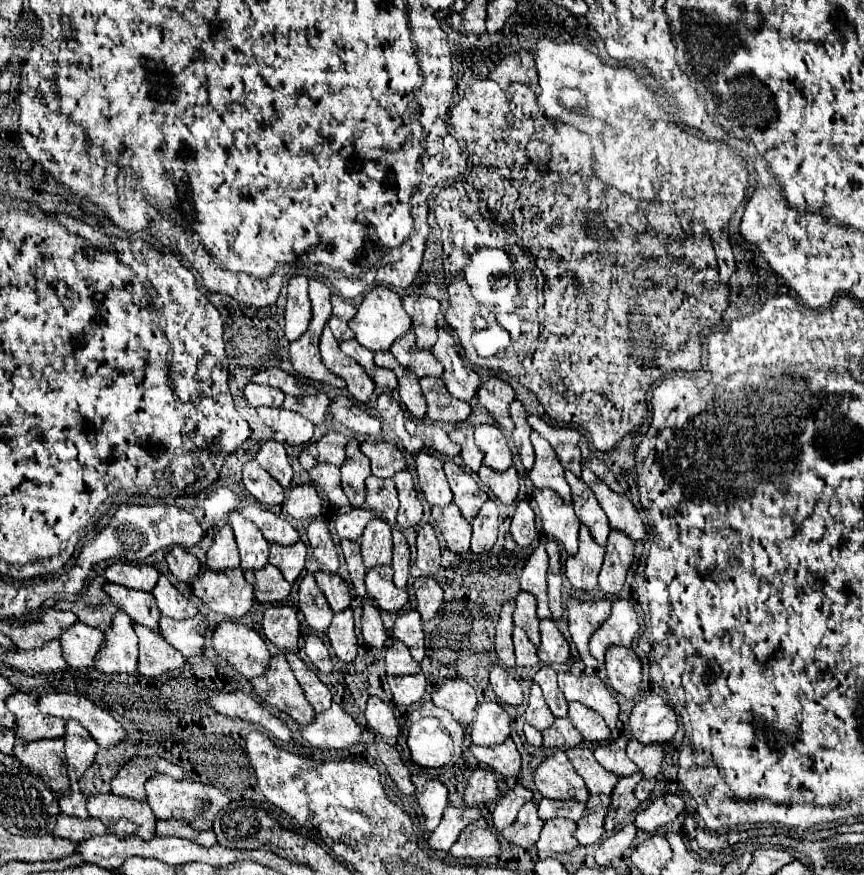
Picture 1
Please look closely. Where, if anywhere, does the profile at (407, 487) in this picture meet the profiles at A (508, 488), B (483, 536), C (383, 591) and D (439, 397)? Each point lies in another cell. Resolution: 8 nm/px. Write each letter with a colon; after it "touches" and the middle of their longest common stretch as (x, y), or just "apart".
A: apart
B: apart
C: apart
D: apart

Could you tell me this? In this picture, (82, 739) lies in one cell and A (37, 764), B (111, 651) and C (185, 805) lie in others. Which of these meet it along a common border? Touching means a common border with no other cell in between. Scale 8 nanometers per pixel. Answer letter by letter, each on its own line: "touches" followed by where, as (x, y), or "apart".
A: touches (66, 761)
B: apart
C: apart

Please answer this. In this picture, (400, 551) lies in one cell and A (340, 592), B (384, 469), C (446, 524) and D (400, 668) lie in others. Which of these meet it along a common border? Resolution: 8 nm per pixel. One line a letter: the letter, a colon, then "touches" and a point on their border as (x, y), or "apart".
A: apart
B: apart
C: apart
D: apart

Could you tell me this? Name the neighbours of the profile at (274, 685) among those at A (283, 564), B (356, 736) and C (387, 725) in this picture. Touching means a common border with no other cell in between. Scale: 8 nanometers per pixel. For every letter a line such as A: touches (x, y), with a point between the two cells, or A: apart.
A: apart
B: touches (309, 723)
C: apart

